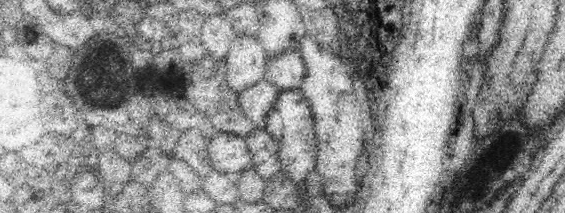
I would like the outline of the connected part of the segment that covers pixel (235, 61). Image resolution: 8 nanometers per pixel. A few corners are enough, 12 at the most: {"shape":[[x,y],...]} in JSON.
{"shape":[[237,35],[225,60],[236,94],[264,79],[258,37]]}

